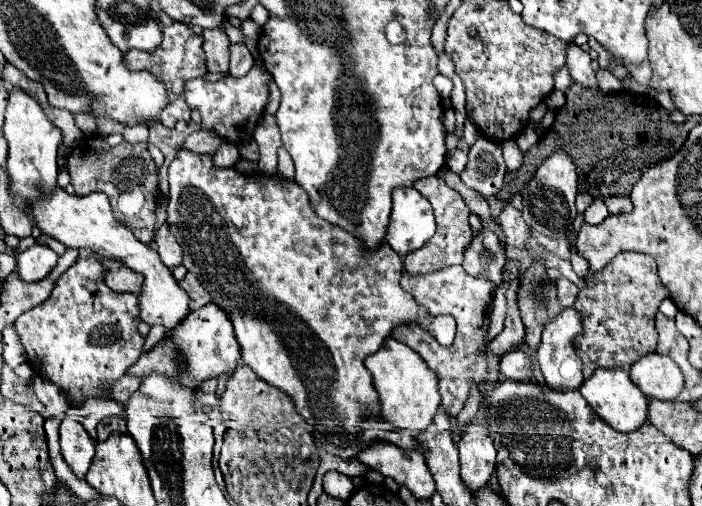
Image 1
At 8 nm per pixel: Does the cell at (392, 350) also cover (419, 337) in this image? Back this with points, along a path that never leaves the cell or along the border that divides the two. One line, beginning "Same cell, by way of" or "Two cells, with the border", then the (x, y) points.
Two cells, with the border (391, 335), (395, 340), (406, 344), (421, 355), (421, 358), (425, 360), (429, 368), (439, 377), (439, 389)

